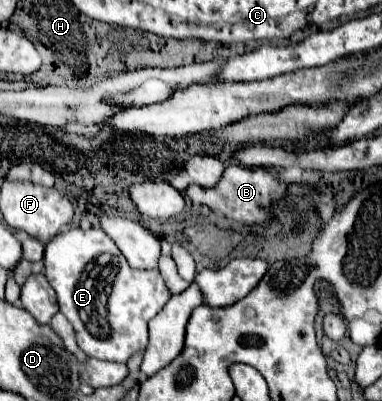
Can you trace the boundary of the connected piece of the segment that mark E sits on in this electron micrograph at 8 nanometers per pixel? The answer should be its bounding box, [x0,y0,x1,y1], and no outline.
[45,228,171,362]

